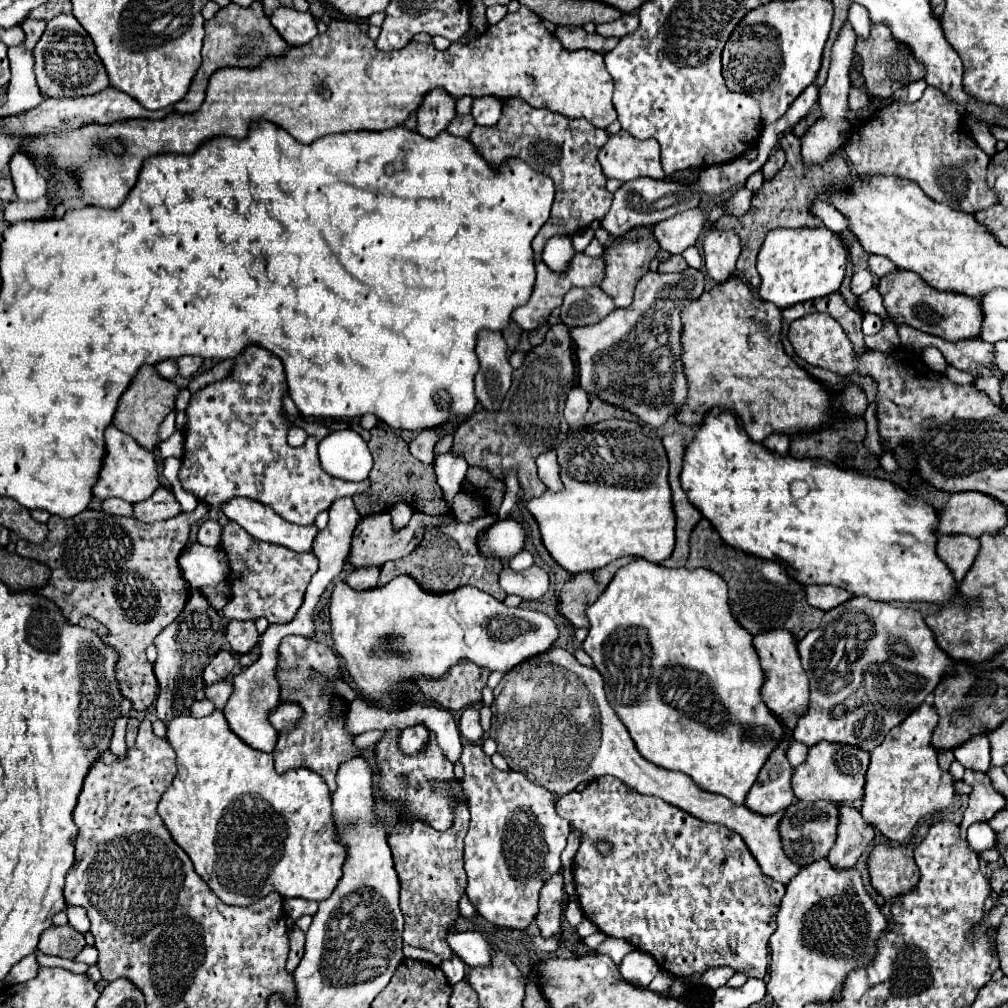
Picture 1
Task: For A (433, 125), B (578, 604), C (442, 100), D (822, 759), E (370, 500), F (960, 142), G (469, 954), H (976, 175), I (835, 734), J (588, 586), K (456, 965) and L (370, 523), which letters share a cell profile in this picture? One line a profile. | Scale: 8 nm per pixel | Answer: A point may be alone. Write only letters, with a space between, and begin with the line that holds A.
A C
B J
D
E
F H
G
I
K
L

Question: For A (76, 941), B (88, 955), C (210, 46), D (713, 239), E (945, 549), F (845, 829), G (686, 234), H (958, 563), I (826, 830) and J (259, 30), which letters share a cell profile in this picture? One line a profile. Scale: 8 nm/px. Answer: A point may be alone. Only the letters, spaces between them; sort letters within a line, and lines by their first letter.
A
B
C J
D
E H
F
G
I

